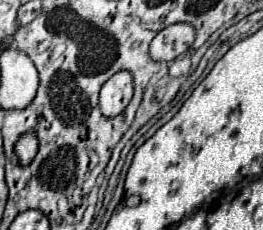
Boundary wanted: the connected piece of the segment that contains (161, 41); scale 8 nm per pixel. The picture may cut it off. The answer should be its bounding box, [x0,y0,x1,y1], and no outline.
[149,23,195,61]

